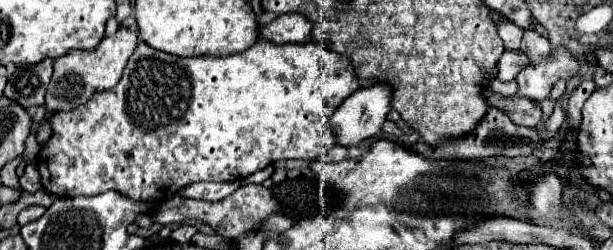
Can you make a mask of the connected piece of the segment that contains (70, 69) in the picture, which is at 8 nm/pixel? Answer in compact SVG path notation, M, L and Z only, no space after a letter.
M119 27L113 35L105 37L95 51L69 51L67 55L55 59L53 79L45 93L45 109L49 113L71 111L71 109L83 105L93 93L115 87L117 81L121 79L121 73L123 73L131 53L135 51L137 43L139 43L137 33L131 33L129 29Z

